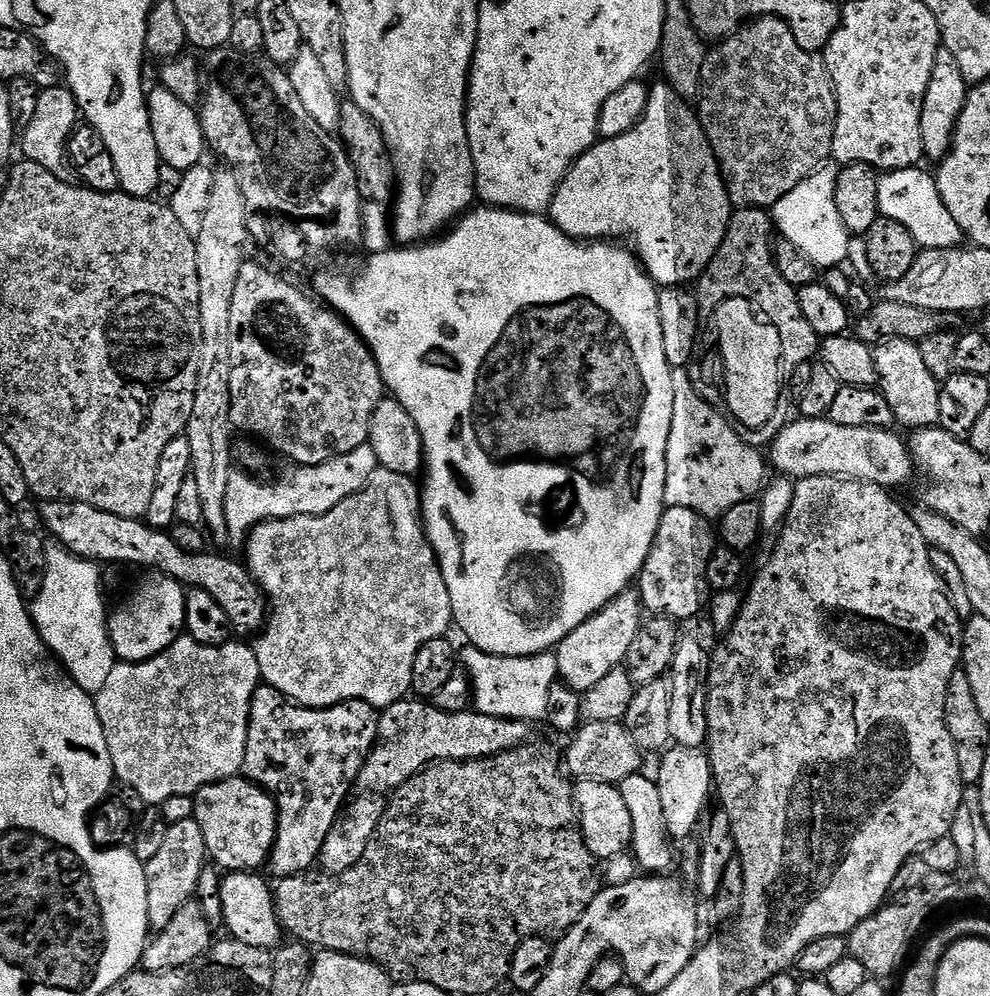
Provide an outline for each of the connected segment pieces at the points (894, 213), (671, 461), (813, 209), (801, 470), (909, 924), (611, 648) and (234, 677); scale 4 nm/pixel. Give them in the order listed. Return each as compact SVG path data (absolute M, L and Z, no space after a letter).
M923 167L896 168L892 172L884 172L878 182L878 206L880 215L894 222L902 222L910 234L914 234L917 245L925 248L959 248L966 237L954 222L950 210L946 210L946 202L942 202L942 194L936 185L936 177L930 171L923 172Z
M677 368L673 371L672 381L674 382L674 422L670 422L670 438L666 442L666 494L664 495L664 503L667 507L686 506L686 510L694 510L698 514L709 518L719 518L724 515L726 510L730 510L730 506L738 506L738 502L743 500L751 500L765 487L764 480L764 464L766 468L766 460L760 457L760 452L753 445L743 439L738 432L731 428L726 422L726 418L722 418L722 414L714 414L714 410L706 402L702 402L702 398L698 398L698 394L694 390L694 386L688 377L687 368Z
M825 163L802 182L798 182L798 186L794 186L786 198L773 204L770 209L775 231L783 239L794 242L794 246L798 246L798 250L802 250L802 254L806 254L808 261L818 270L841 267L848 256L850 234L838 215L838 202L834 202L839 173L840 168L835 163Z
M796 418L793 424L788 424L776 436L776 441L772 444L772 460L770 456L770 464L777 468L779 475L784 478L795 478L796 480L805 480L811 476L839 476L841 480L865 480L871 484L877 484L880 488L887 488L889 490L896 490L899 484L904 484L911 478L914 473L914 461L906 440L900 436L895 436L895 431L886 428L867 428L866 426L838 426L829 420L806 420L803 418Z
M928 874L925 877L925 880L910 885L905 892L897 891L891 899L880 905L873 916L863 920L854 931L848 933L846 937L848 955L858 958L858 962L866 966L869 977L885 978L884 976L892 975L895 977L913 955L914 945L921 939L920 931L923 930L924 923L939 908L944 908L959 898L960 884L956 876Z
M629 590L615 596L601 612L595 612L589 620L582 622L582 626L578 626L578 630L566 634L566 638L556 645L554 655L559 679L581 694L598 686L610 670L624 664L626 654L634 643L634 634L638 634L645 616L646 609L640 603L639 591Z
M181 634L164 651L140 664L117 662L110 679L94 699L98 722L106 734L115 779L133 788L148 806L158 806L174 794L195 797L202 786L228 780L243 769L250 706L262 681L258 658L247 643L206 646Z

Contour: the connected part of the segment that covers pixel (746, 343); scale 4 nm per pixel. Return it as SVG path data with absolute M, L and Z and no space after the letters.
M723 300L716 308L720 315L720 336L724 336L724 360L728 360L728 400L744 424L763 430L776 416L780 404L780 368L784 341L778 330L762 318L750 300Z

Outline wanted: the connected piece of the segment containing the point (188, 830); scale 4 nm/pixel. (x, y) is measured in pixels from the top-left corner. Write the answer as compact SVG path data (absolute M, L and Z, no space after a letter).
M196 819L168 825L168 833L155 858L144 869L146 874L146 914L153 933L166 930L174 914L195 897L198 878L206 867L208 851Z

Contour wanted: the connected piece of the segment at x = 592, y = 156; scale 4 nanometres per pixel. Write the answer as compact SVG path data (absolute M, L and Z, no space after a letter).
M667 82L659 83L651 85L644 117L630 131L618 138L601 139L573 162L572 169L564 175L563 182L560 183L558 190L554 194L550 209L550 219L558 230L562 230L562 234L566 234L572 240L581 242L623 242L631 249L636 259L644 265L644 270L648 273L648 277L657 286L660 288L678 288L699 281L701 274L708 269L714 254L718 254L718 250L726 238L726 230L732 220L734 205L728 196L714 150L706 138L704 127L700 125L697 109L689 101L683 100Z

